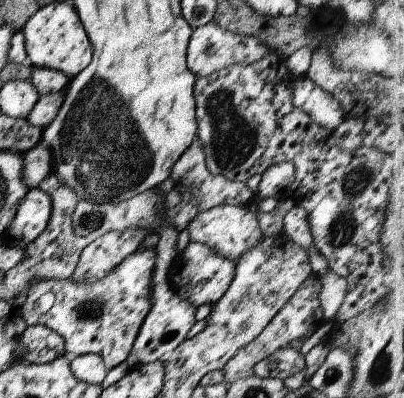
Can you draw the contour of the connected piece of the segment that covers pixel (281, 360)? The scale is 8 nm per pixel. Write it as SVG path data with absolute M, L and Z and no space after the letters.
M276 349L269 357L264 357L252 367L252 374L260 379L286 379L288 375L295 375L305 370L303 356L299 349Z

